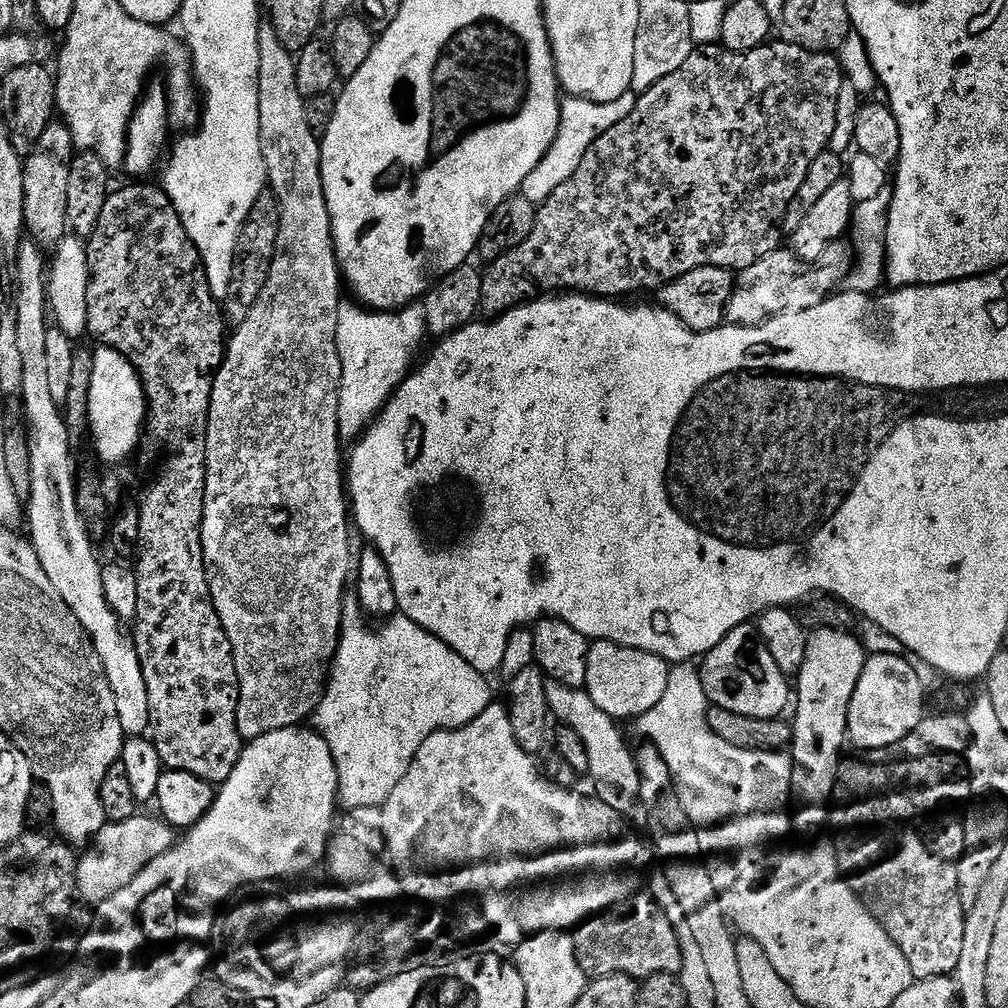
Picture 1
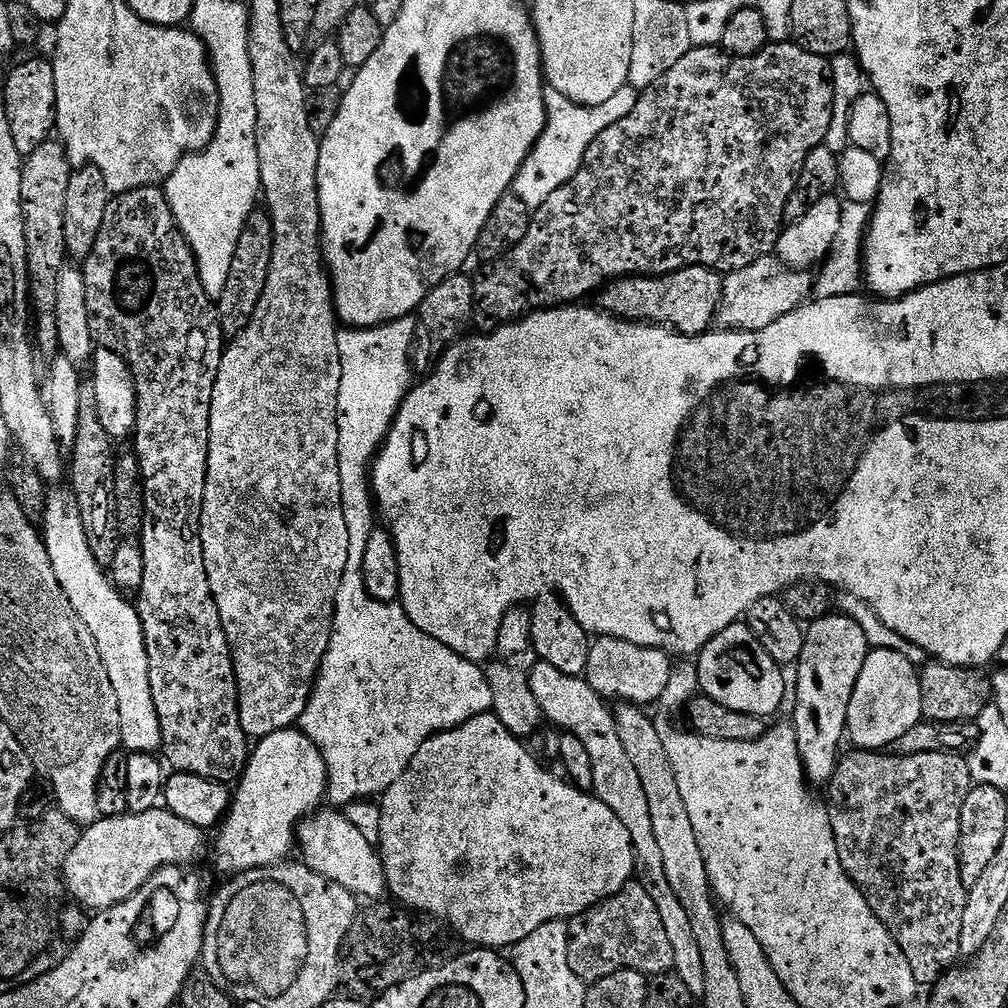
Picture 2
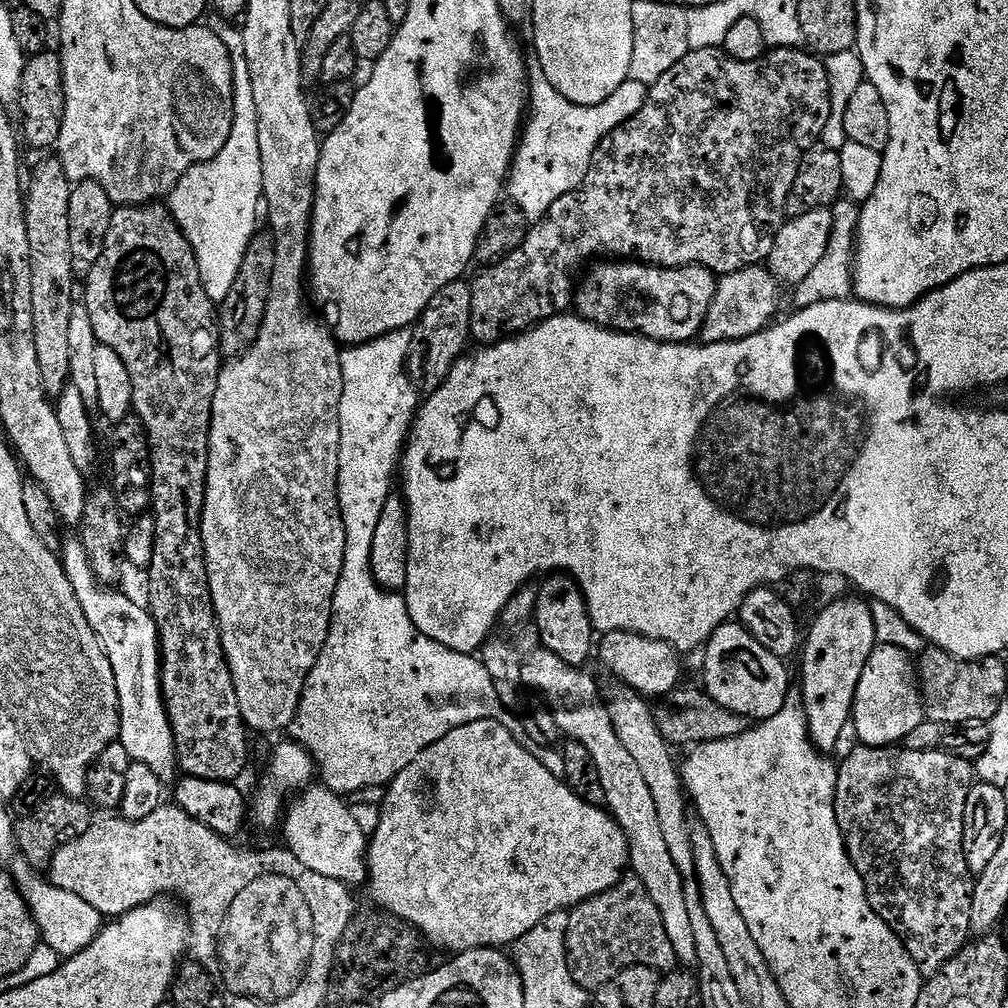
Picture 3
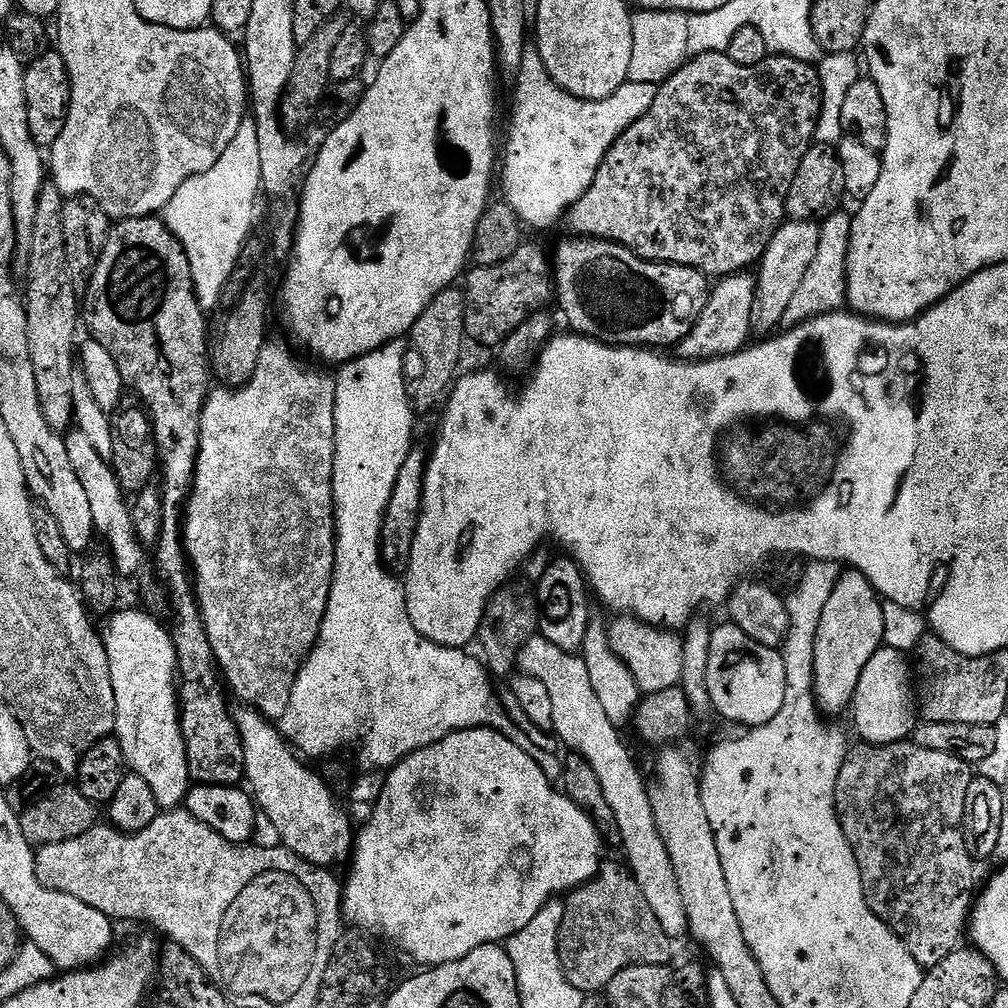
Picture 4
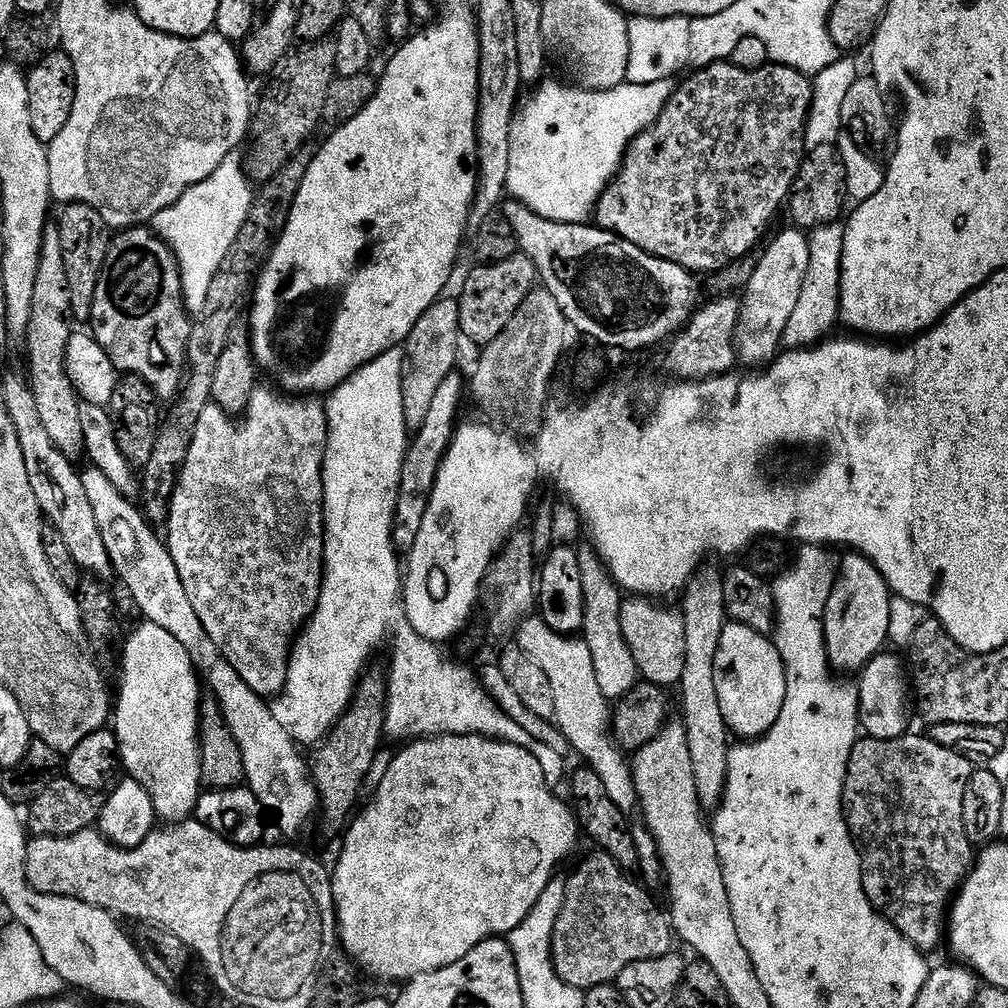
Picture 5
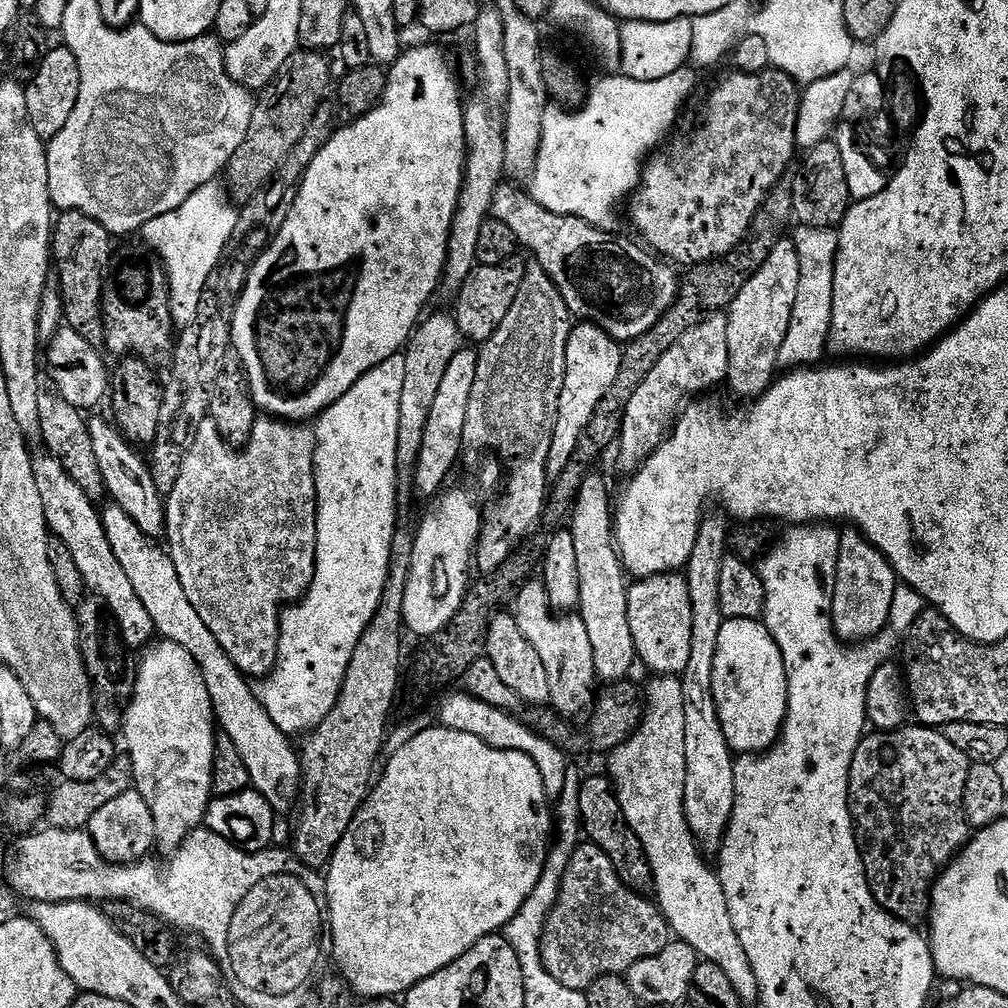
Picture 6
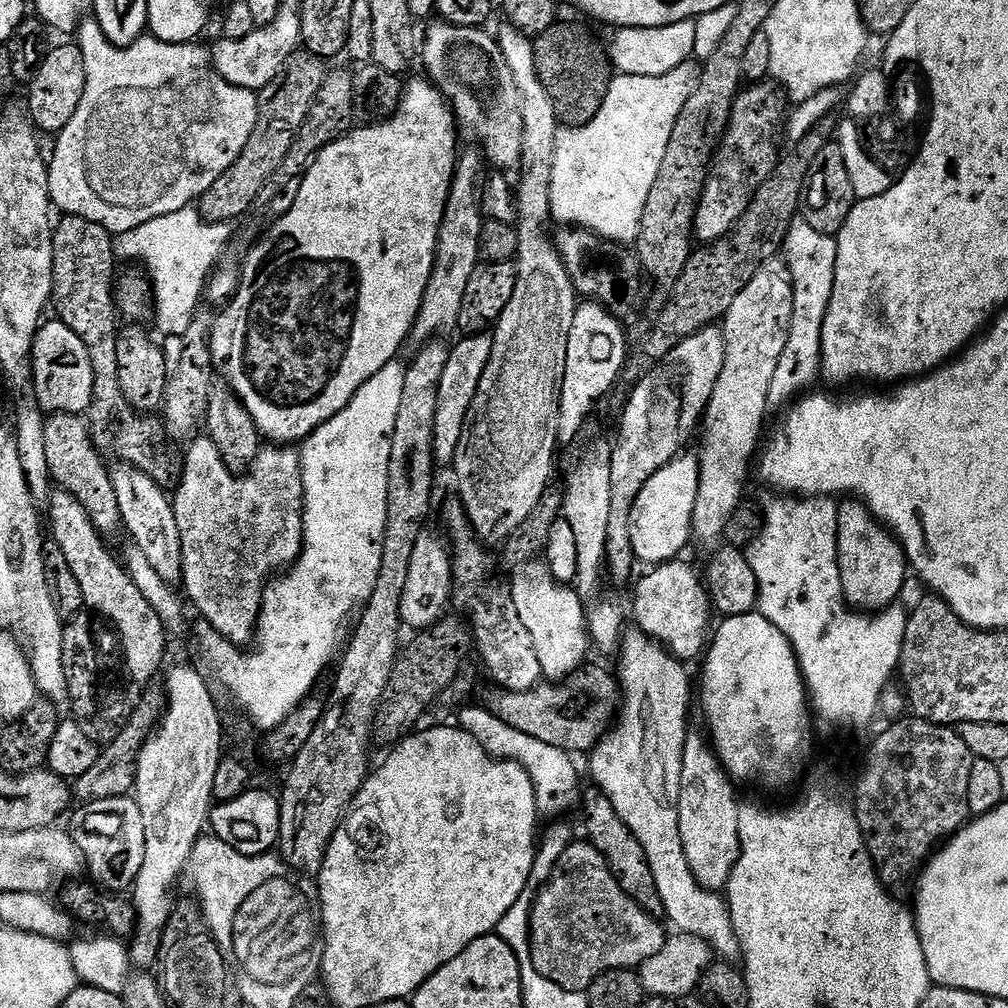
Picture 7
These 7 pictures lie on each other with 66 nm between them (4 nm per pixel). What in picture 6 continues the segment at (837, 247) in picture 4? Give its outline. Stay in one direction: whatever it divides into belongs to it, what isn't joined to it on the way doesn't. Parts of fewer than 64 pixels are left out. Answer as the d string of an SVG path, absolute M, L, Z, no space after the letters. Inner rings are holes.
M799 225L793 229L792 239L799 256L799 284L790 329L779 351L778 366L784 370L817 365L823 361L824 352L827 353L833 318L834 270L839 233L829 228Z

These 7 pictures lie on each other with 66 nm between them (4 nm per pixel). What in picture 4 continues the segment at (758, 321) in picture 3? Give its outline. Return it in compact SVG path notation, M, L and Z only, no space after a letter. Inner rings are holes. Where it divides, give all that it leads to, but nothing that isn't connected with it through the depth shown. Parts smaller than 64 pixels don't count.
M736 273L719 279L708 295L706 308L702 310L691 332L677 345L677 355L683 360L712 360L740 352L748 343L754 326L756 307L756 282L749 273Z

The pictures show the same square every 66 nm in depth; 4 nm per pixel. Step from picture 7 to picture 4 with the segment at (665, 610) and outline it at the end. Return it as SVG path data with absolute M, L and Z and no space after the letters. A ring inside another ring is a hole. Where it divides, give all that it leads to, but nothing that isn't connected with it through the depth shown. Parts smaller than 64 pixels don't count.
M619 615L616 621L608 624L608 637L618 658L630 666L630 674L634 674L634 682L638 682L641 693L661 692L677 687L682 678L683 639L675 631L657 628L636 616Z

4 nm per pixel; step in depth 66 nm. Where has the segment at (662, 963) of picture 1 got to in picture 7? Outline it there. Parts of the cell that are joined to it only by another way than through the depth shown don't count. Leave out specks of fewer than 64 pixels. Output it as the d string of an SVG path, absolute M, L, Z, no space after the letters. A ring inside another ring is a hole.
M573 842L566 854L558 858L550 882L543 887L548 892L548 904L535 901L530 918L532 957L534 966L538 966L538 974L542 974L542 978L550 978L550 982L562 986L562 990L587 993L588 987L602 974L619 968L639 969L646 958L654 958L654 954L662 950L666 939L665 925L642 910L642 906L638 906L638 902L618 886L606 858L602 858L594 845Z

